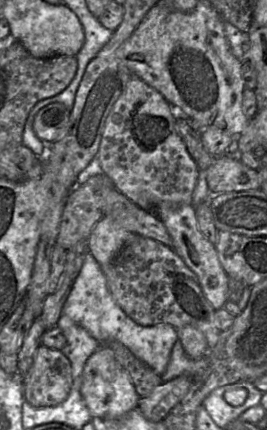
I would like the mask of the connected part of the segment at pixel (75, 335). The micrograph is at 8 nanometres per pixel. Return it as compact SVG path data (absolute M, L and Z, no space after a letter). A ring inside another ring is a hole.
M64 314L61 315L56 327L59 327L66 337L66 345L61 351L71 362L72 384L75 378L80 378L82 382L87 360L102 346L102 343Z

